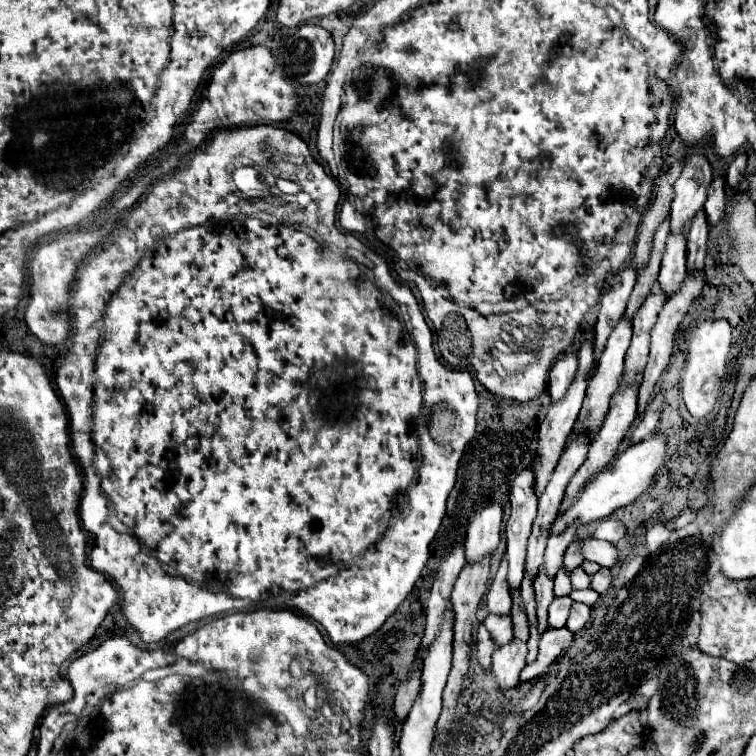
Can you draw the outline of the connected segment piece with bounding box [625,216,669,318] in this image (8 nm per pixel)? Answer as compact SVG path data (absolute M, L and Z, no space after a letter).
M669 216L663 220L663 224L661 224L661 226L657 228L657 232L655 232L649 262L647 262L647 264L643 266L643 270L639 272L635 290L631 292L631 298L629 298L629 302L627 302L627 310L625 310L625 312L627 312L627 318L633 318L633 316L635 316L635 310L645 302L647 294L651 294L651 288L653 288L655 282L657 282L667 234L669 234Z

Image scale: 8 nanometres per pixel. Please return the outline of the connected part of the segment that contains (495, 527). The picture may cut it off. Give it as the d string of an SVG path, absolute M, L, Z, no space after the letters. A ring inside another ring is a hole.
M487 502L479 512L471 516L465 540L467 562L477 562L497 548L501 536L501 520L503 506L499 502Z

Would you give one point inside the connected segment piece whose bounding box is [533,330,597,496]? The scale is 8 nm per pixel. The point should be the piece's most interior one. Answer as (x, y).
(561, 416)

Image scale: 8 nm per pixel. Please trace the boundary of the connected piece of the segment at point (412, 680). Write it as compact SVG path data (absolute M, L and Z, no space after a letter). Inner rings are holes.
M415 668L415 670L411 670L411 672L407 674L407 678L401 682L399 692L397 692L397 696L395 696L395 706L393 706L393 710L395 710L395 714L397 714L399 720L407 718L407 714L409 714L409 710L411 710L417 694L419 694L419 688L421 688L421 668Z

